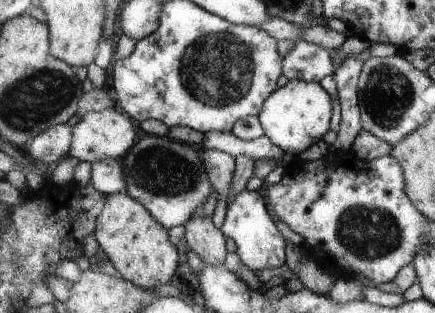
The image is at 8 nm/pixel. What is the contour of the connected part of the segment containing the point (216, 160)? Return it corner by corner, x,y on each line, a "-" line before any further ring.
201,147
200,157
203,166
206,167
206,175
209,177
210,183
219,193
219,201
217,201
212,221
217,228
221,228
225,222
228,207
226,200
233,180
235,161
231,155
214,148

